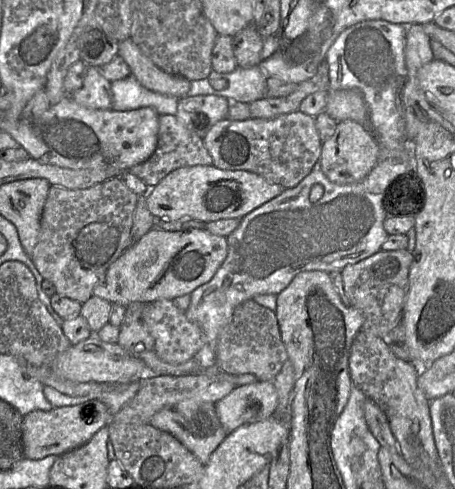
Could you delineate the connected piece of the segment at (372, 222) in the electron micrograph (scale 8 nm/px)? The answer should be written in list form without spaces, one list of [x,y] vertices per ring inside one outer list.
[[[381,158],[362,181],[339,185],[324,175],[319,160],[296,187],[285,189],[280,195],[240,219],[238,227],[226,237],[228,252],[220,268],[208,282],[191,292],[191,303],[186,310],[186,316],[201,329],[204,336],[204,344],[194,357],[185,363],[171,365],[162,361],[155,351],[151,350],[142,353],[140,359],[148,363],[157,376],[200,374],[207,368],[217,368],[215,351],[218,334],[238,304],[258,294],[278,295],[301,272],[324,271],[328,274],[333,271],[341,272],[347,265],[355,264],[381,250],[382,244],[389,235],[383,227],[384,220],[387,218],[383,208],[384,191],[397,175],[408,173],[407,170],[411,170],[411,166],[413,166],[413,158],[409,159],[409,162]]]

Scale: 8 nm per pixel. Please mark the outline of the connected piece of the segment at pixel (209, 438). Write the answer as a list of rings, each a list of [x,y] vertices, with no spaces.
[[[182,401],[172,407],[165,407],[151,418],[149,425],[174,436],[204,466],[228,435],[218,419],[215,404],[208,402]]]

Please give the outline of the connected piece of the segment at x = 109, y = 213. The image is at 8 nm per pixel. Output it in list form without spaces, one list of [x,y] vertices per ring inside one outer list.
[[[117,177],[85,189],[50,186],[41,216],[38,242],[31,258],[42,277],[54,284],[57,294],[81,304],[93,295],[94,288],[103,279],[110,265],[131,244],[131,229],[138,198]]]

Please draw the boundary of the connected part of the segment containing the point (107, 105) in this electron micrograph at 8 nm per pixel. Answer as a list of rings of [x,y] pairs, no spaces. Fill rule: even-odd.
[[[88,66],[83,85],[69,95],[81,106],[90,109],[112,109],[111,83],[101,74],[101,67]]]

